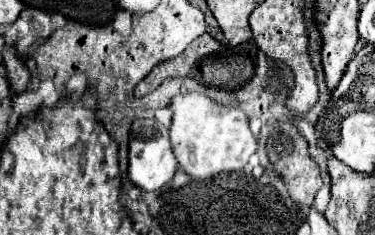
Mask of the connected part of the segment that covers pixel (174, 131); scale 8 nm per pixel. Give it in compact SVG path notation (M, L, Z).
M189 92L179 94L169 104L173 120L169 126L171 148L175 148L175 158L185 174L193 180L211 180L219 174L241 172L249 156L257 150L257 140L249 130L249 120L245 112L237 106L221 106L205 94Z

